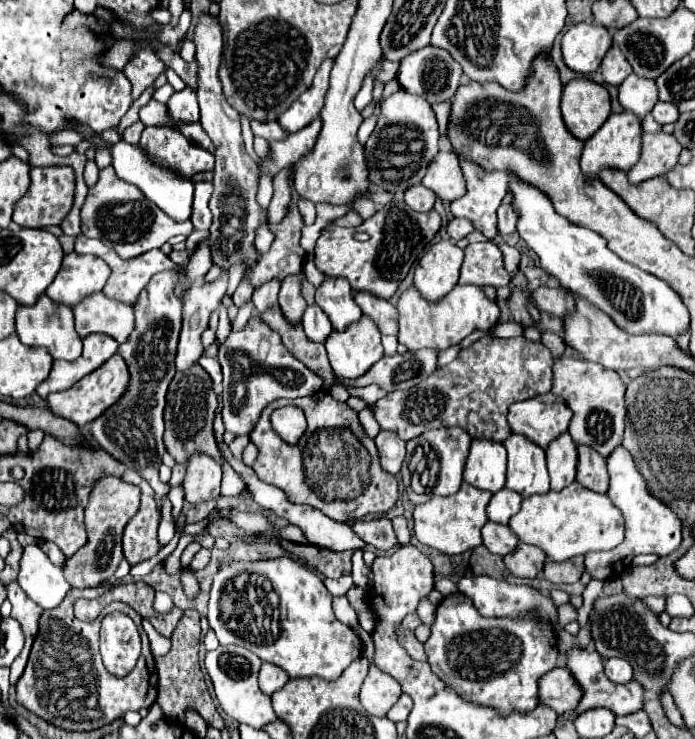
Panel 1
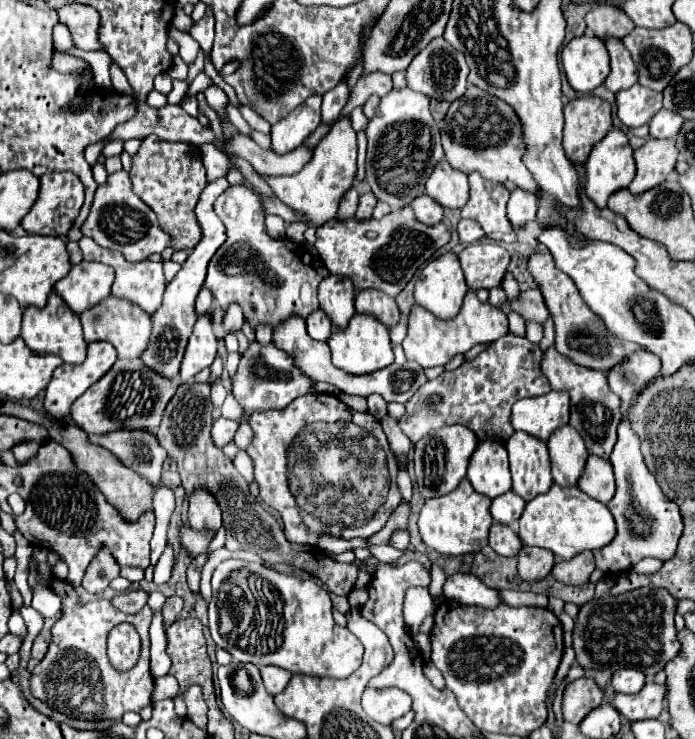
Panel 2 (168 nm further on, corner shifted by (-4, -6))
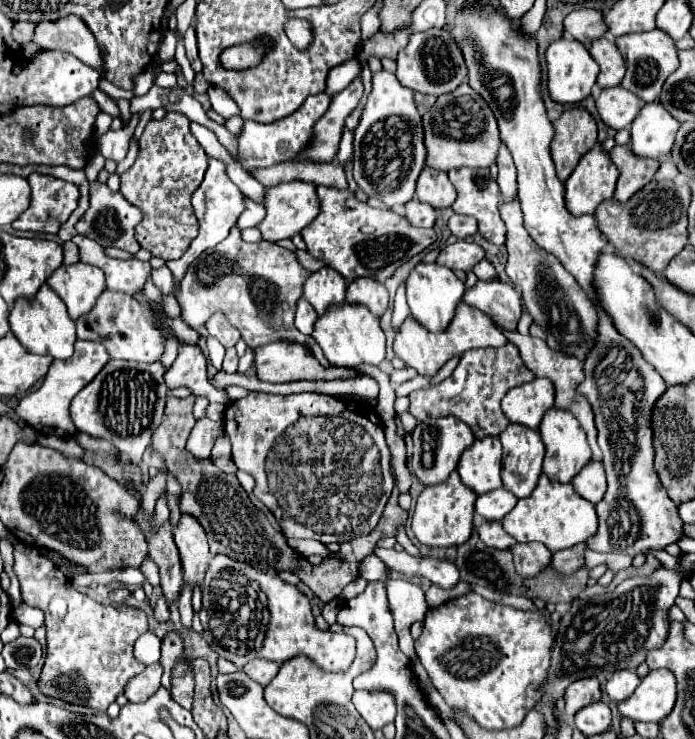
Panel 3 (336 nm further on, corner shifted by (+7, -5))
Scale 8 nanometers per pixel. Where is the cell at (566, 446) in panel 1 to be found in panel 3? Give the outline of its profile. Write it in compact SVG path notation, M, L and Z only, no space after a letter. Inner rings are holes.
M549 409L539 425L541 439L545 443L545 459L543 459L543 473L551 481L559 483L571 483L571 479L591 461L591 449L585 437L585 431L581 429L581 423L569 413L567 409Z

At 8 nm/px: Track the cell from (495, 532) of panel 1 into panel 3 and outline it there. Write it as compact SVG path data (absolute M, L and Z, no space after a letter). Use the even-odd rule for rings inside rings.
M485 521L477 531L481 541L493 549L511 549L517 543L511 535L503 531L501 521Z

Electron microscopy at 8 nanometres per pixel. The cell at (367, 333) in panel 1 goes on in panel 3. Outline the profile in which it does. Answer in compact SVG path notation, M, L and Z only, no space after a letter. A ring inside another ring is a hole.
M333 305L333 309L327 309L327 313L315 321L311 335L335 367L355 367L359 363L379 365L385 359L385 333L379 327L379 317L365 309L365 305Z

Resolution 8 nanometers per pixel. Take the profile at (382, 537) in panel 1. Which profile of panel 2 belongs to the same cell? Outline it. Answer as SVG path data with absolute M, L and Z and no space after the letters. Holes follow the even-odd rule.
M396 530L396 534L392 534L390 546L396 548L396 550L406 550L408 548L408 542L410 542L408 530Z

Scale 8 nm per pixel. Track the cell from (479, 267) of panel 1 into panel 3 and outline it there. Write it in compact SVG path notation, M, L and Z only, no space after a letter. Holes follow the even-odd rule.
M457 241L453 245L447 245L441 249L437 255L435 263L449 267L449 269L459 269L459 271L471 271L475 263L479 263L485 257L483 249L477 243L471 241Z

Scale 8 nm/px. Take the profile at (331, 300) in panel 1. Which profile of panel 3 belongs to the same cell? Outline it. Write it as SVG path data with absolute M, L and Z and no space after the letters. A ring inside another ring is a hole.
M323 267L311 273L305 281L305 299L319 315L323 315L329 305L345 303L345 291L347 283L343 275L331 267Z

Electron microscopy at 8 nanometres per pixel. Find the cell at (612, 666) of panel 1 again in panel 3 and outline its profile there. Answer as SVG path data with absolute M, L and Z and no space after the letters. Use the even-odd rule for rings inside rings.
M623 669L623 671L613 673L613 677L605 685L605 691L611 701L619 703L619 701L629 699L635 693L635 689L639 687L639 683L641 683L641 679L635 673L635 669Z

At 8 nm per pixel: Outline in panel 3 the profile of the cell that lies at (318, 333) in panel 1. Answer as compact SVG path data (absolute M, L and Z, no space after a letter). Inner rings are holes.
M301 297L301 301L297 303L297 313L295 313L295 327L305 333L311 335L313 333L313 325L317 321L317 313L315 309L309 305L309 301L305 301L305 297Z

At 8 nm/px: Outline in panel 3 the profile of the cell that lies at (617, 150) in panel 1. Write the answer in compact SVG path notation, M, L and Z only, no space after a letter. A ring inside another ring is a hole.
M597 143L595 149L581 157L579 165L565 181L565 207L573 215L593 215L601 201L613 197L617 177L619 171L609 159L609 153Z

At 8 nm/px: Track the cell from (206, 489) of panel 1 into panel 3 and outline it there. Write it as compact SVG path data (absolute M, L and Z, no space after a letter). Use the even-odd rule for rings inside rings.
M183 515L179 525L173 529L173 539L179 549L185 585L189 585L191 589L203 585L203 577L211 559L205 531L195 521L195 517Z

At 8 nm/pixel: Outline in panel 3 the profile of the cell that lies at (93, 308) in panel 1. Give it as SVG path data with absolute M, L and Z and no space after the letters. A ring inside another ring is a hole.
M109 289L103 291L101 297L97 299L97 305L85 317L75 319L75 325L77 325L77 339L89 339L105 345L111 359L153 363L159 361L165 351L161 331L149 323L143 307L127 293L115 293Z

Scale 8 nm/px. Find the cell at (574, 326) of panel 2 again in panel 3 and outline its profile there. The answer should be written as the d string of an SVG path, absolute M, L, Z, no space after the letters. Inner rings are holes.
M509 201L499 205L501 219L507 225L507 267L505 273L515 283L515 287L521 291L525 309L533 317L533 321L545 331L547 345L555 351L563 351L567 355L573 355L577 359L585 359L585 355L593 349L597 339L597 313L583 293L583 289L577 285L577 281L563 269L563 265L541 249L527 229L523 227L523 213L519 207L519 201Z

